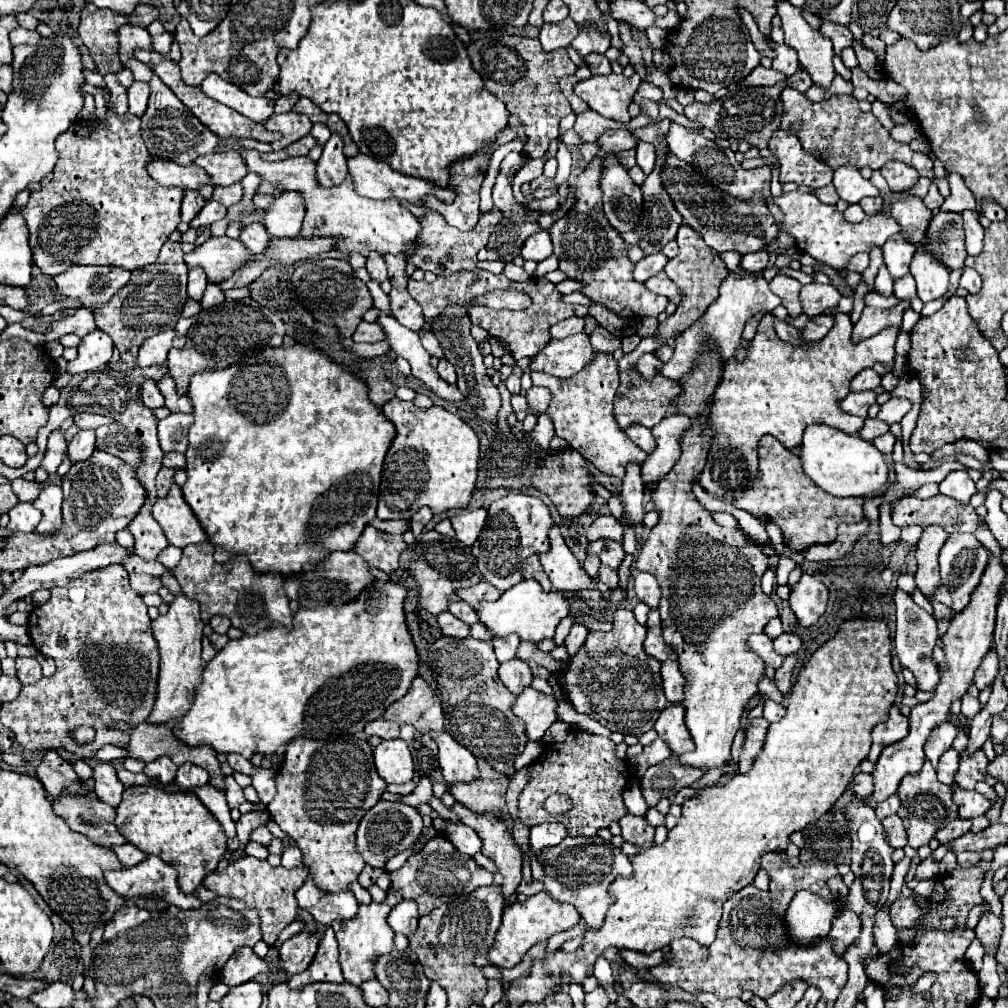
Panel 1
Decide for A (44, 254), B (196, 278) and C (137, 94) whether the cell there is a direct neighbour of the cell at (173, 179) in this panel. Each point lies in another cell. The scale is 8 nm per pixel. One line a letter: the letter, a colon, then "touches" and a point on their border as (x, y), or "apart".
A: touches (158, 182)
B: apart
C: apart

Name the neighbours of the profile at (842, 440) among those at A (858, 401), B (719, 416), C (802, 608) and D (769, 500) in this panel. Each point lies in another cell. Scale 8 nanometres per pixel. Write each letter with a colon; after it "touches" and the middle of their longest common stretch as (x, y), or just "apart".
A: apart
B: touches (826, 425)
C: apart
D: touches (821, 486)

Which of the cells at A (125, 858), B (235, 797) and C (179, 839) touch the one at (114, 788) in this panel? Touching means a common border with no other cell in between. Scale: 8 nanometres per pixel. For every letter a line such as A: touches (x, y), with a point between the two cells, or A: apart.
A: apart
B: apart
C: touches (121, 799)

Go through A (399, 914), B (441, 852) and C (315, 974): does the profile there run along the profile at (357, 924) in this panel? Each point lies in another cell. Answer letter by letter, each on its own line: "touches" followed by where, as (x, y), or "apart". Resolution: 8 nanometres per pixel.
A: touches (388, 914)
B: touches (398, 892)
C: touches (338, 953)

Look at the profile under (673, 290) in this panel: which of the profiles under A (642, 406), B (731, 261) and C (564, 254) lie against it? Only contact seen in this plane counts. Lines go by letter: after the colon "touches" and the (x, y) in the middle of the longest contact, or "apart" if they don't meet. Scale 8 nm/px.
A: apart
B: apart
C: touches (656, 292)

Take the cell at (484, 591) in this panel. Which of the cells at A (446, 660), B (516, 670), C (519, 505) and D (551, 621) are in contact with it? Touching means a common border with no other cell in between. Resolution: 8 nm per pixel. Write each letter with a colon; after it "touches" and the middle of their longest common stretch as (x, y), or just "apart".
A: apart
B: apart
C: touches (492, 583)
D: touches (488, 601)

